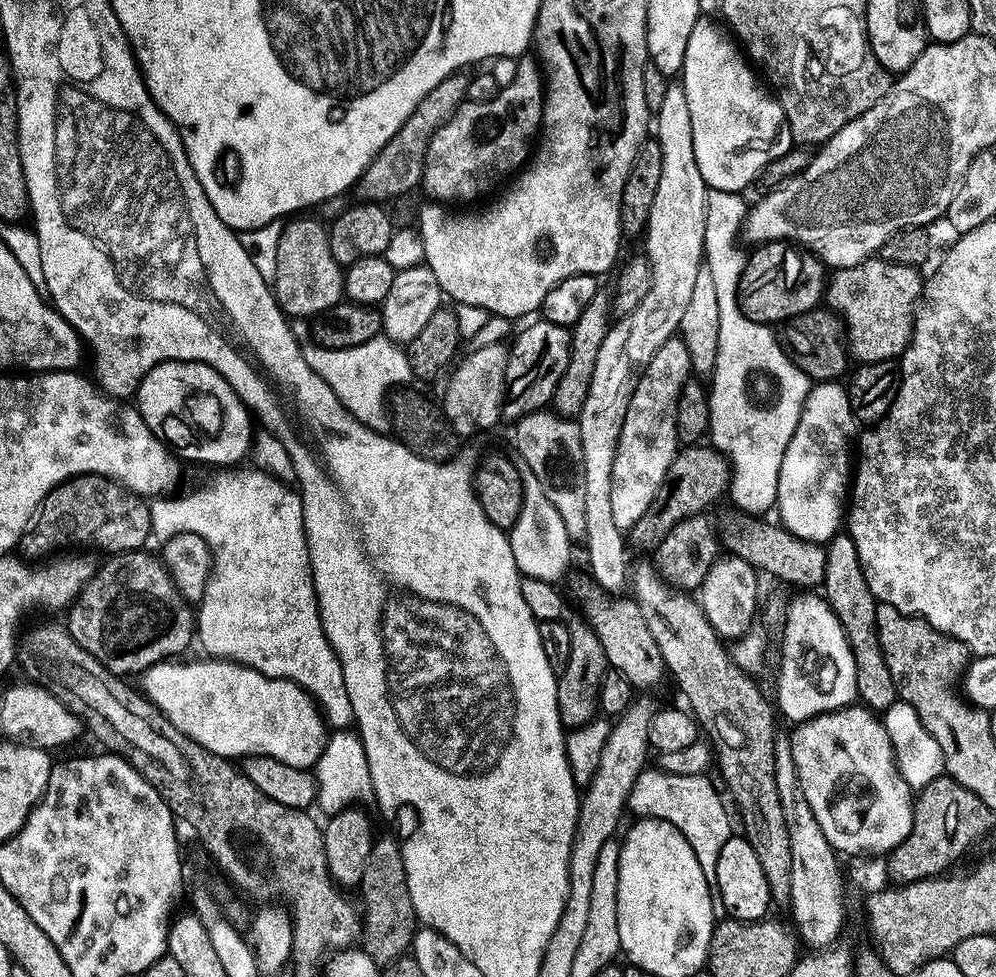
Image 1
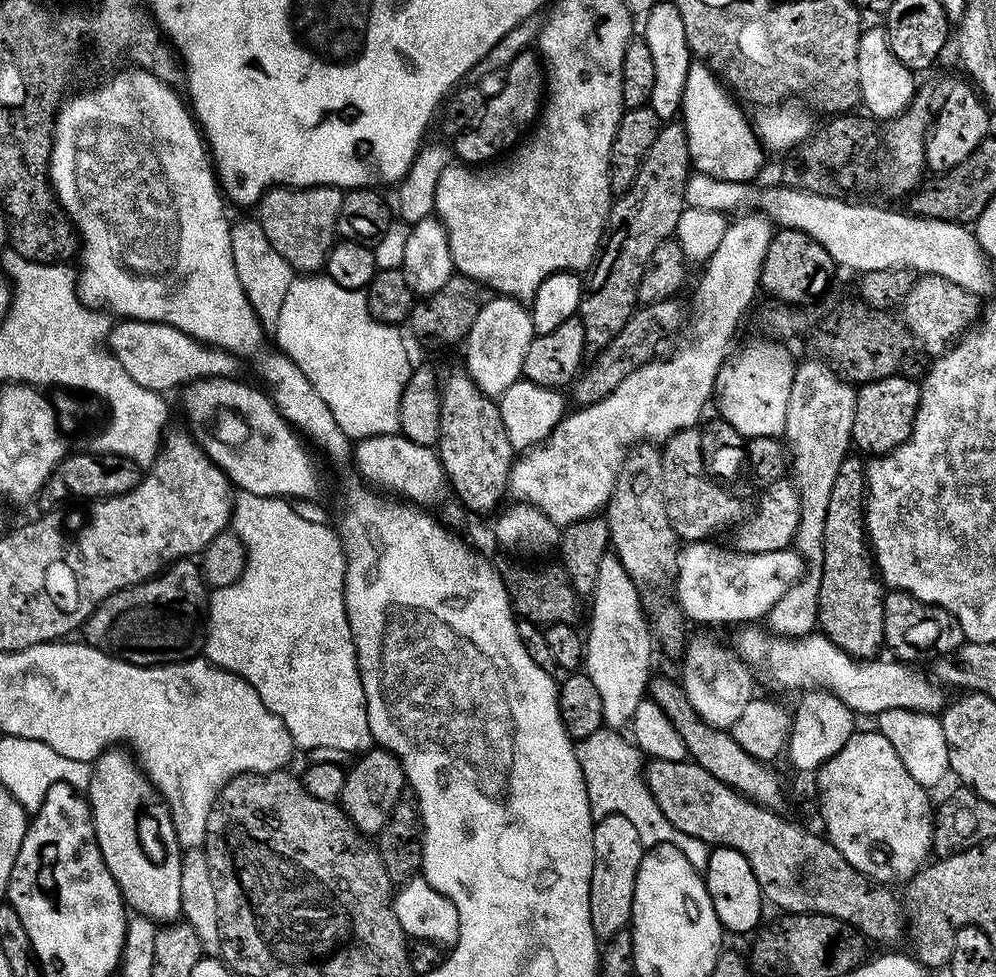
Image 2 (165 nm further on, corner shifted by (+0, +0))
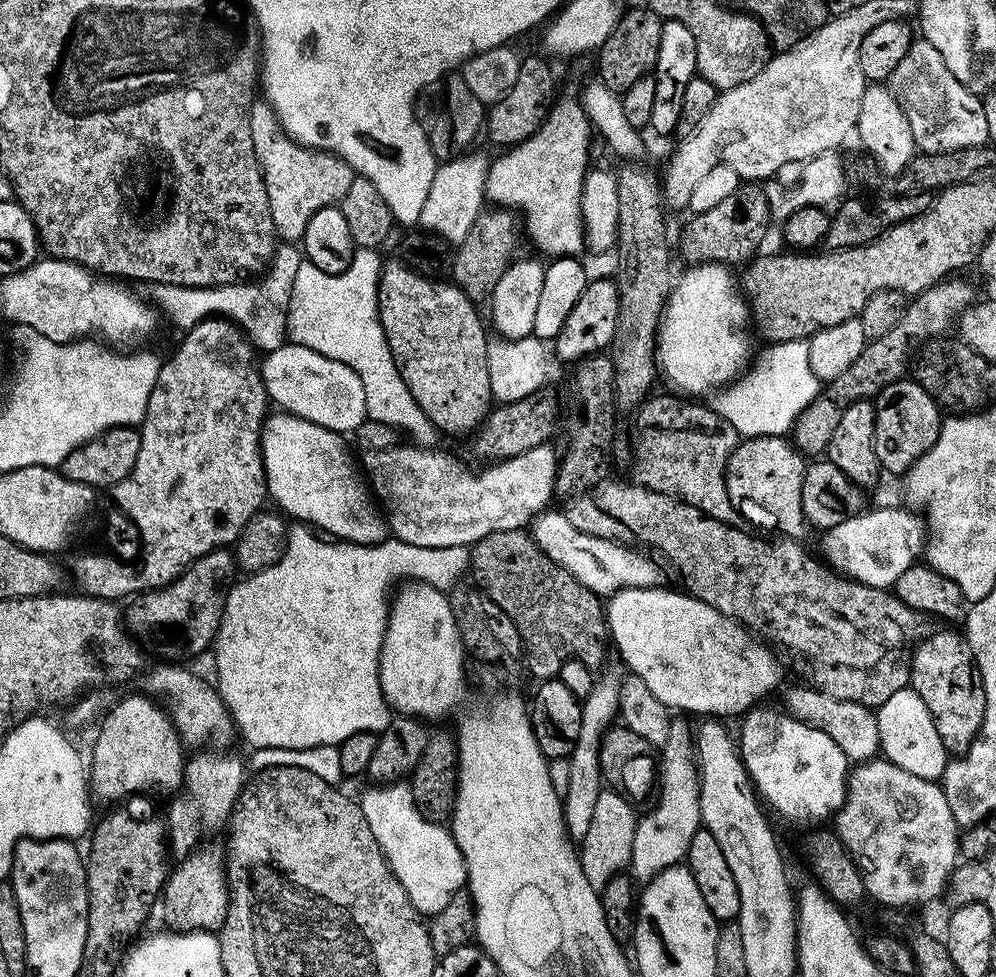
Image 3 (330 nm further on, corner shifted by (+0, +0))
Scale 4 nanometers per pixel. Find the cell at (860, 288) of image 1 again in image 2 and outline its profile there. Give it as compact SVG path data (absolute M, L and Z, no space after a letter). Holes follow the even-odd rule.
M921 275L913 283L910 294L906 294L902 302L902 309L904 308L902 319L908 325L908 330L912 333L915 343L924 352L939 354L948 351L965 332L969 331L970 325L978 316L976 304L978 304L978 298L975 294L967 292L962 286L941 276Z

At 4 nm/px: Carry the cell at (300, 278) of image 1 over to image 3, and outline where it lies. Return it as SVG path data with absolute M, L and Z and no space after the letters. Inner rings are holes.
M257 99L248 109L248 117L250 134L254 138L254 154L264 172L266 198L270 198L270 218L274 218L277 237L284 242L303 241L310 218L314 218L318 210L339 205L357 175L341 156L291 140L267 100Z

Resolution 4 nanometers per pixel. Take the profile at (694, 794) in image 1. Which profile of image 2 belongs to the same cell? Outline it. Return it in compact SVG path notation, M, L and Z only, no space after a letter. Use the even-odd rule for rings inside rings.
M599 728L587 733L576 744L576 757L582 766L583 778L590 798L591 810L595 819L621 814L633 823L638 833L639 841L645 848L660 844L672 844L685 854L687 861L694 866L696 872L703 873L709 862L710 846L692 835L672 827L652 798L643 777L644 756L633 741L620 736L619 731L609 728Z

